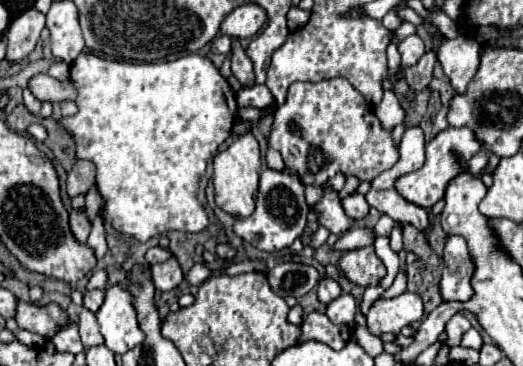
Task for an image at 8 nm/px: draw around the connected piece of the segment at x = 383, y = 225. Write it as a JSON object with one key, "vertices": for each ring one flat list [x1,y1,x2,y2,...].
{"vertices":[[382,215,382,217,380,217,380,221,378,221,378,223,376,223,376,227,374,227,374,237,390,237,390,233,392,233,394,225,396,225,396,221,394,221,392,217]]}

